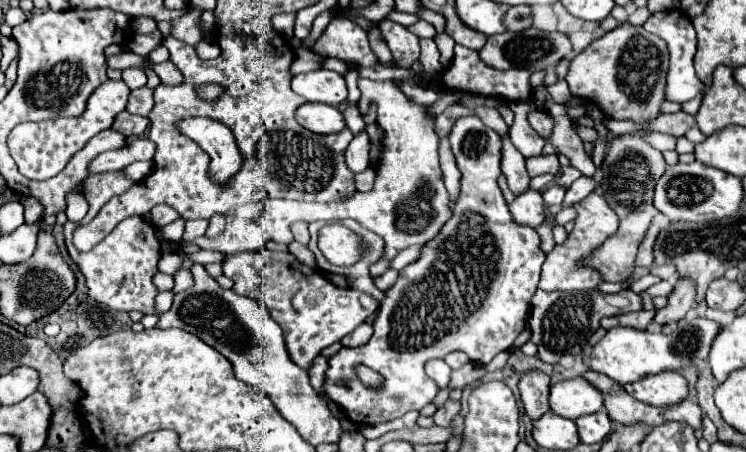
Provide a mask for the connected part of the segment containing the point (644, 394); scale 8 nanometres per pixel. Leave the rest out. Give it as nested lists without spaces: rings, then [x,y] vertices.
[[[663,371],[625,385],[625,391],[649,405],[675,405],[687,397],[687,381],[675,371]]]

